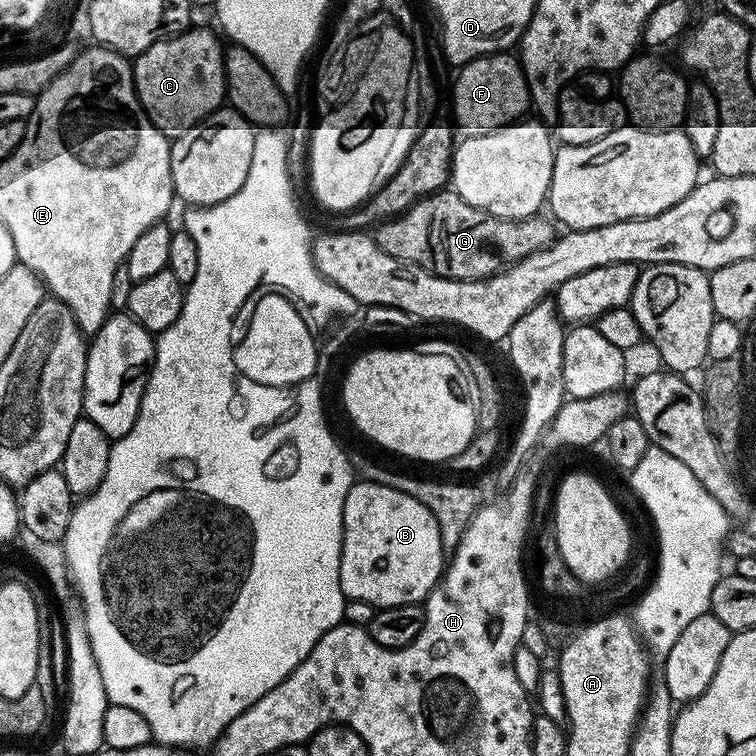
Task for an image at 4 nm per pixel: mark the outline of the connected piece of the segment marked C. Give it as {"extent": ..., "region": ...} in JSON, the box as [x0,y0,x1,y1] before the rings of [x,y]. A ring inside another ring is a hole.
{"extent":[132,26,225,138],"region":[[[193,26],[181,36],[158,41],[140,56],[135,57],[132,64],[132,81],[136,84],[136,93],[148,120],[163,136],[169,138],[181,136],[225,103],[224,48],[222,43],[220,44],[221,37],[217,36],[208,28]]]}

